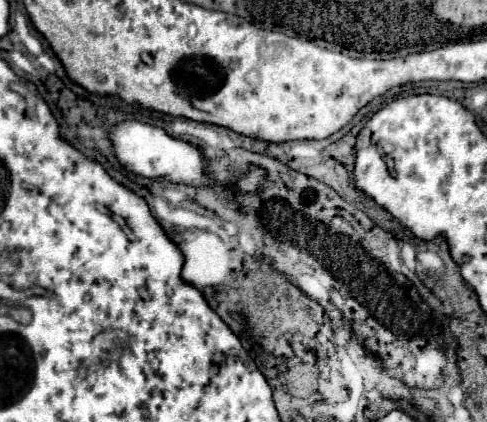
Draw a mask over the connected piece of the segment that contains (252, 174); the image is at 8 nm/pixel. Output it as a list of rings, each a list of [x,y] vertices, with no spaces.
[[[252,167],[252,169],[248,171],[248,175],[242,177],[242,179],[236,183],[236,189],[238,189],[240,193],[252,193],[252,191],[258,191],[258,189],[260,189],[262,181],[264,181],[264,171],[258,169],[258,167]]]

